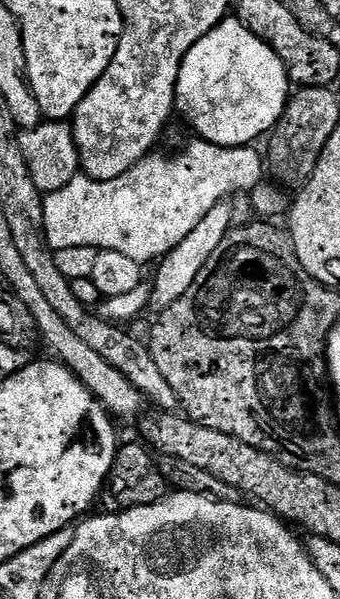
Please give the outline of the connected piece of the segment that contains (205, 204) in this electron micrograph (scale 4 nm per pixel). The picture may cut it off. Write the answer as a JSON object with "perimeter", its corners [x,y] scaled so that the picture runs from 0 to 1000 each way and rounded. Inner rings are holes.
{"perimeter":[[[571,232],[515,262],[426,262],[341,299],[274,302],[226,292],[182,317],[132,324],[129,379],[150,417],[259,412],[353,419],[409,439],[462,437],[512,414],[647,339],[697,316],[744,317],[776,295],[776,262],[747,245],[665,249]]]}

